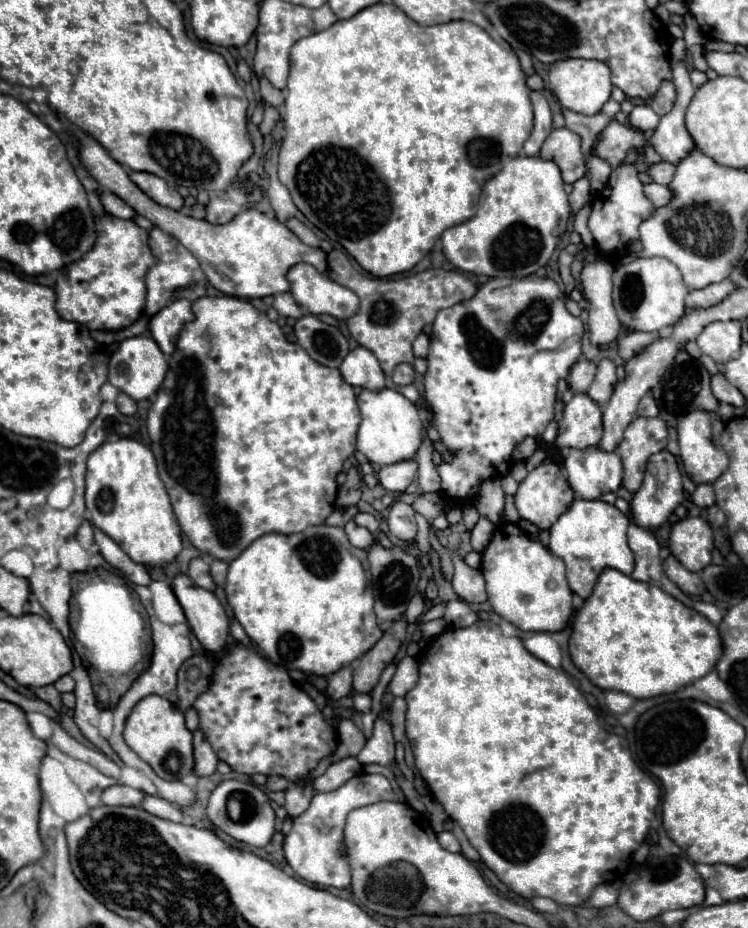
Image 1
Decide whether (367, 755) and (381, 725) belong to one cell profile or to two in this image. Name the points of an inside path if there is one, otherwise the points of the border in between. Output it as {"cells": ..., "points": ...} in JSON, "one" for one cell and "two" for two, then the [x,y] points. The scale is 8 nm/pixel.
{"cells":"one","points":[[374,756],[377,742]]}

